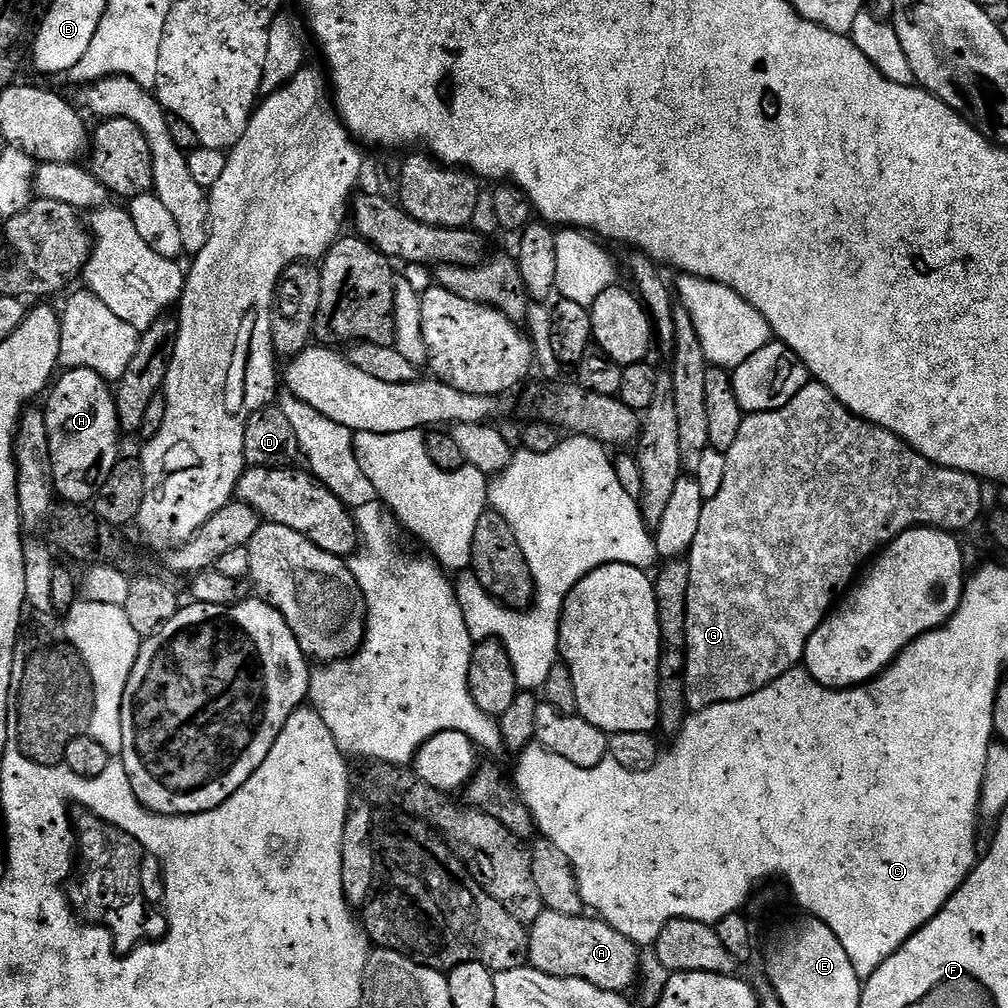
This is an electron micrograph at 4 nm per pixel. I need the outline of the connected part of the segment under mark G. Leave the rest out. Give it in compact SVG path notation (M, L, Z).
M810 382L806 385L805 388L802 389L802 391L784 408L779 408L773 412L754 412L745 415L744 421L742 422L742 430L738 432L738 439L734 442L734 446L730 446L730 450L726 455L728 457L728 461L726 462L726 482L722 484L722 490L718 492L713 500L704 501L702 518L700 519L698 526L698 538L692 543L692 550L686 558L688 569L690 570L690 590L688 591L688 609L686 610L688 661L686 662L686 670L684 671L684 677L686 678L686 690L684 693L686 694L688 707L692 712L700 712L704 708L710 708L715 704L721 704L722 702L738 702L742 698L746 698L750 694L762 690L767 684L773 684L778 678L782 678L782 674L786 674L790 669L797 667L804 659L804 651L810 642L810 638L814 634L814 630L818 630L818 626L825 618L827 618L828 613L837 607L841 597L853 587L854 581L861 575L865 565L867 565L877 553L887 548L893 540L898 539L904 532L909 532L911 528L941 528L943 532L960 534L960 531L962 531L963 528L970 527L971 524L979 518L980 511L984 508L983 486L985 487L985 485L982 483L981 477L971 476L968 472L959 472L953 468L939 468L937 464L931 464L925 456L915 452L905 440L898 438L894 433L890 430L886 430L882 426L871 424L868 420L856 416L846 406L842 406L842 402L838 402L838 398L834 398L834 394L830 394L830 390L826 386L822 386L815 382Z

